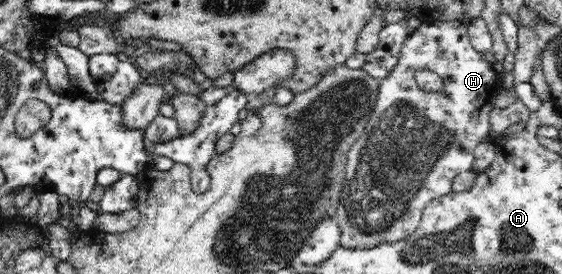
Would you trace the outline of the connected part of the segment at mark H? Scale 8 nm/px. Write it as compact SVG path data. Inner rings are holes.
M436 16L432 23L421 23L420 28L410 31L408 36L404 38L404 44L402 44L400 48L400 56L396 66L394 66L392 72L390 72L386 78L379 81L377 99L375 100L371 117L367 122L363 134L356 140L356 143L353 144L352 149L347 154L345 181L336 212L336 219L341 232L342 247L362 250L364 248L378 246L378 244L382 243L398 242L400 240L405 240L409 234L412 234L412 232L416 230L421 222L426 206L432 202L432 200L449 194L453 190L454 178L467 171L473 171L475 149L480 143L485 142L493 135L489 121L489 111L495 109L493 105L496 96L498 96L499 92L503 92L503 88L500 84L501 81L498 77L498 73L494 71L492 65L482 57L482 53L472 46L466 24L464 25L456 19L448 21ZM416 70L432 70L432 72L436 72L443 80L442 91L426 92L420 89L414 80L414 72L416 72Z

